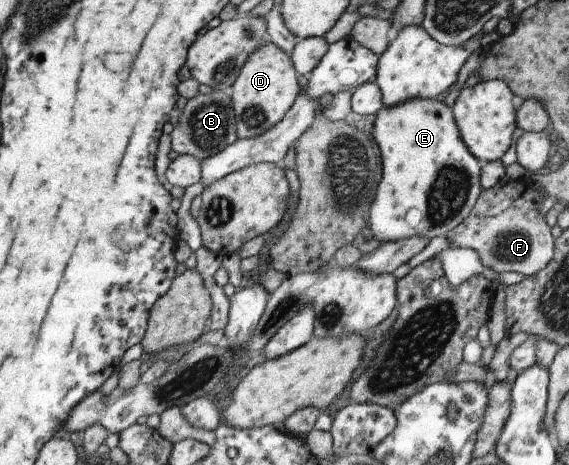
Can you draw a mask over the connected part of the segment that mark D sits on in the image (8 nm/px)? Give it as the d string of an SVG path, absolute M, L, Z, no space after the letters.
M270 41L252 51L231 84L231 107L238 139L253 139L276 125L299 93L297 72L287 54Z

